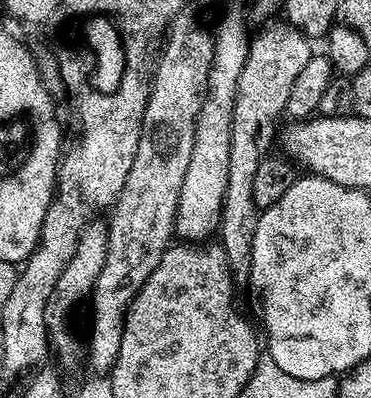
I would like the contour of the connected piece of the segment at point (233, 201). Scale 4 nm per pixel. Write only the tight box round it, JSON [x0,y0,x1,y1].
[217,19,313,287]

